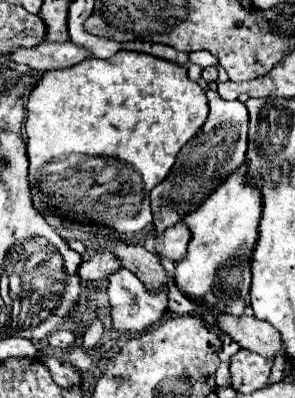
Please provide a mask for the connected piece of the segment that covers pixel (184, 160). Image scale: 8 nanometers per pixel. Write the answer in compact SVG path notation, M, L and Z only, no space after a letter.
M206 91L210 115L204 127L194 139L190 139L182 151L168 177L156 185L150 193L152 199L153 225L157 237L163 237L164 231L182 221L186 211L196 211L206 197L216 189L230 171L236 171L246 159L248 143L248 109L240 101L226 101L216 91Z

